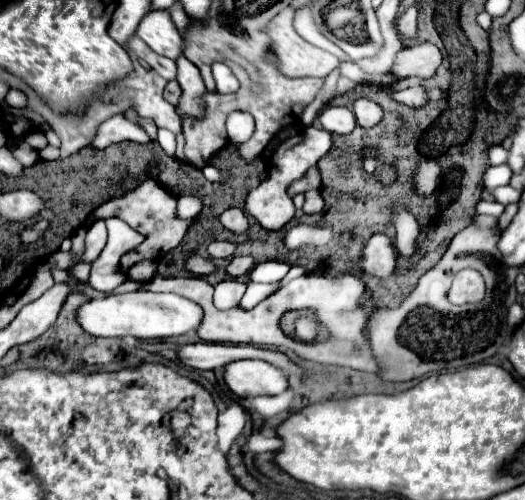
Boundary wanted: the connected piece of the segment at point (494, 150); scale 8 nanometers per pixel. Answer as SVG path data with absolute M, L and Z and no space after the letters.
M491 145L489 147L489 163L491 165L503 165L503 163L507 163L507 151L501 145Z

